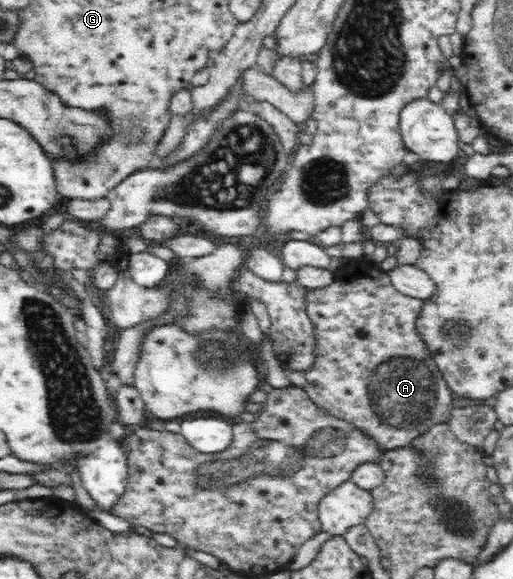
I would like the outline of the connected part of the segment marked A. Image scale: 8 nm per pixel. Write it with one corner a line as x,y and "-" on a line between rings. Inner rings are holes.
363,258
338,268
334,282
328,286
305,292
305,313
313,322
318,356
314,366
303,374
307,380
304,389
320,408
369,434
383,450
410,445
431,426
446,423
453,410
453,392
418,334
416,321
422,302
394,289
386,272

